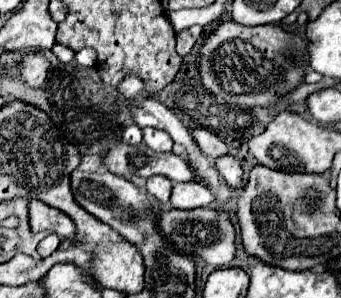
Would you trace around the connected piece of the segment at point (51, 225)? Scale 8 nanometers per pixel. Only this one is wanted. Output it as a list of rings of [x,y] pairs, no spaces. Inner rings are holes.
[[[39,200],[29,202],[29,220],[31,220],[33,232],[49,230],[49,232],[55,232],[61,240],[77,238],[77,228],[73,220],[65,212],[51,208]]]

